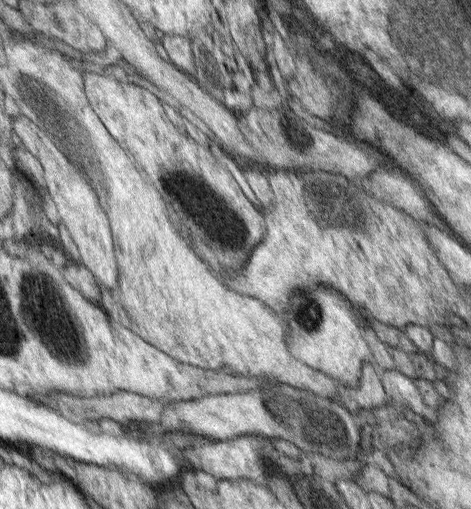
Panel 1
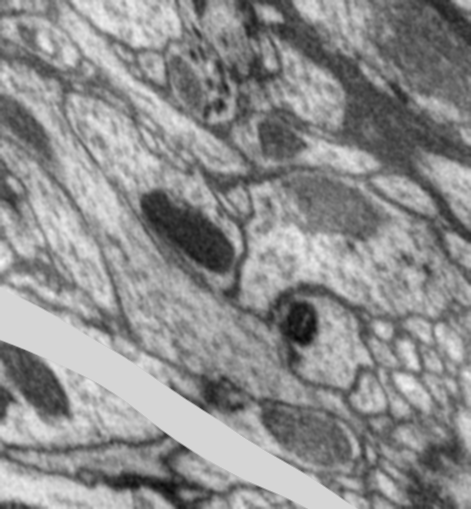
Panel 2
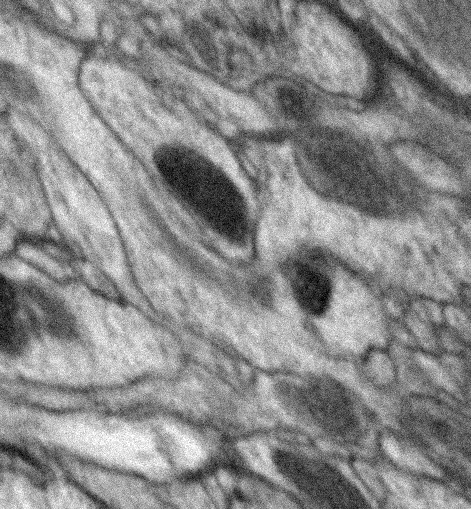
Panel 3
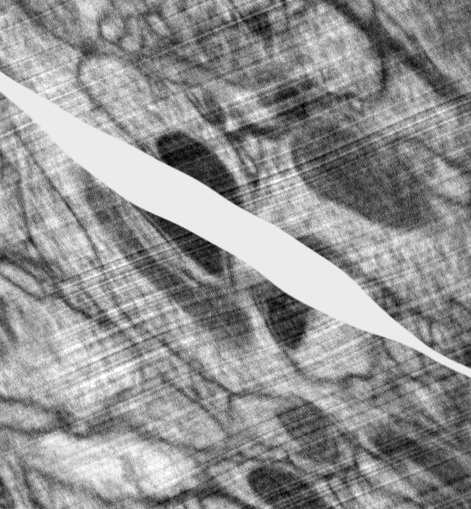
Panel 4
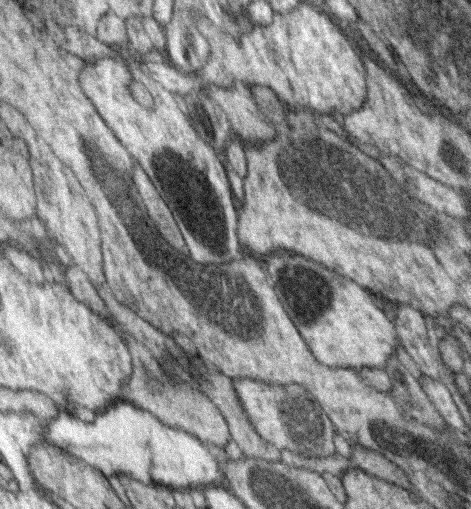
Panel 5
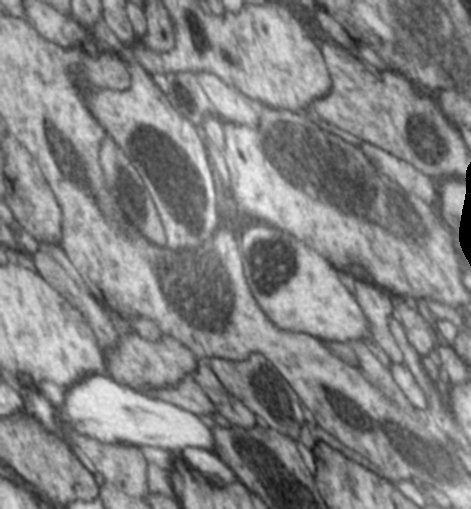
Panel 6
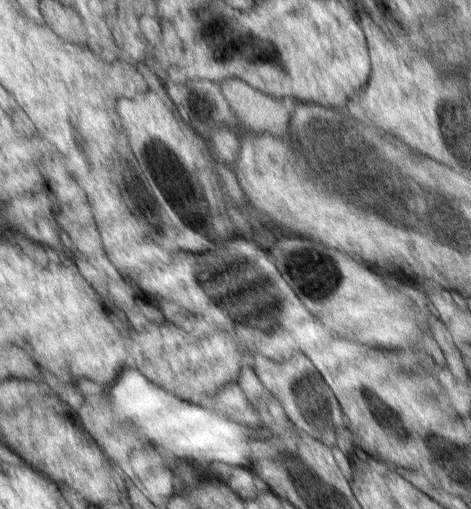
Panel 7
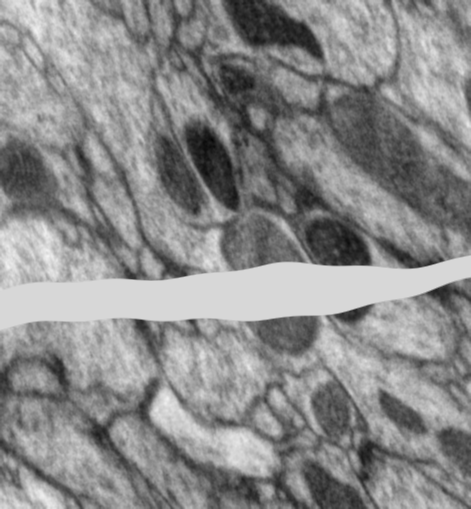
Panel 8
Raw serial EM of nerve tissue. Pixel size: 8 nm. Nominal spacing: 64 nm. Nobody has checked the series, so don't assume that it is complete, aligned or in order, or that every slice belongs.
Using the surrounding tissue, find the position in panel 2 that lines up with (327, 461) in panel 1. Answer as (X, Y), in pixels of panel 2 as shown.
(333, 479)

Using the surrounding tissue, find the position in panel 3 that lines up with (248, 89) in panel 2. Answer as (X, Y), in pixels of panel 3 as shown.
(270, 55)

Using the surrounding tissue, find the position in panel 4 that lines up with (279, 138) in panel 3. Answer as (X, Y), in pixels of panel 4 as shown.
(280, 138)

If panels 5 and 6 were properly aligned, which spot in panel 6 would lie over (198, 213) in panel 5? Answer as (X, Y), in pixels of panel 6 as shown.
(181, 189)

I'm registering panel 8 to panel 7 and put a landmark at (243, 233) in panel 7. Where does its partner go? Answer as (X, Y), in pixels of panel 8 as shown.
(268, 199)

